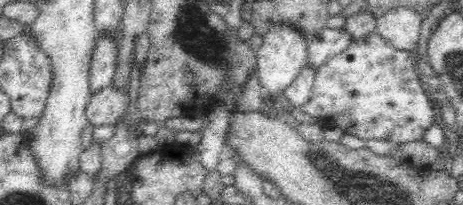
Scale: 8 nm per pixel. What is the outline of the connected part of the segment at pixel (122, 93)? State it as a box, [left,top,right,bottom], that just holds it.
[85,84,130,125]

